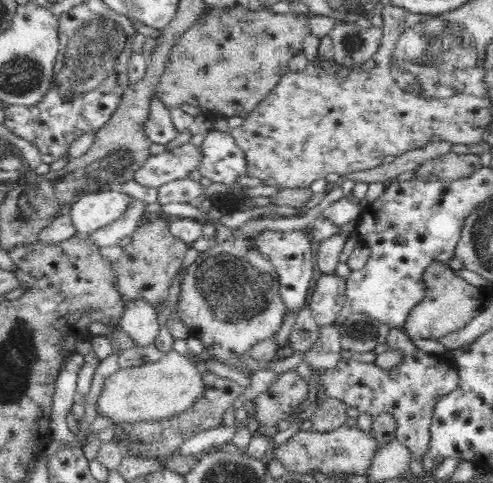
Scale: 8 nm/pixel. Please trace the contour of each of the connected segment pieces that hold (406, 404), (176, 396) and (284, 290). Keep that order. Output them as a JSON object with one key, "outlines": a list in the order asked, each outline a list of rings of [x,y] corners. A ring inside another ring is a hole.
{"outlines":[[[[391,328],[387,336],[388,350],[401,352],[400,362],[391,370],[382,370],[374,363],[341,360],[333,369],[322,370],[321,381],[330,397],[356,406],[375,419],[380,412],[395,416],[398,442],[406,445],[415,458],[423,457],[430,448],[430,428],[436,403],[459,385],[459,374],[439,355],[429,355],[411,341],[404,328]]],[[[174,349],[164,353],[158,362],[139,367],[118,369],[106,379],[104,390],[98,399],[100,416],[116,422],[140,422],[169,420],[198,402],[205,395],[204,372],[200,371],[194,359],[181,355]]],[[[310,229],[288,230],[287,232],[266,231],[259,235],[254,235],[253,242],[262,256],[270,259],[274,268],[279,274],[280,297],[288,311],[299,312],[307,303],[308,290],[314,274],[314,264],[312,263],[312,238]]]]}

